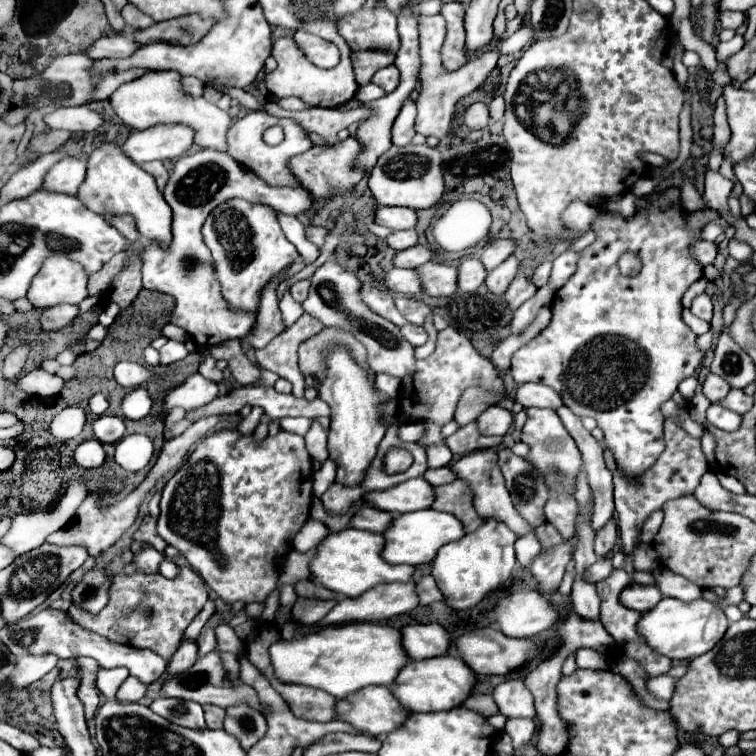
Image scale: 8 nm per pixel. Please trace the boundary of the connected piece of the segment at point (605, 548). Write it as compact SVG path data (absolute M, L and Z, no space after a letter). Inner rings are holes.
M610 520L608 526L604 526L604 530L600 530L594 538L594 552L598 558L606 558L614 544L616 544L616 538L618 538L618 530L616 530L616 522Z

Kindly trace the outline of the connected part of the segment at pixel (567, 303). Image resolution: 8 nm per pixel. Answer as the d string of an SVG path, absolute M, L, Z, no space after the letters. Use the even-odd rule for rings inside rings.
M650 208L646 212L636 212L630 220L624 220L616 212L606 212L606 216L598 218L594 222L596 242L584 248L574 276L556 292L550 324L544 332L514 352L510 364L510 374L518 384L546 384L560 394L564 406L568 406L576 416L592 416L602 428L604 442L614 452L616 464L624 476L642 474L656 464L666 448L660 406L672 398L682 380L696 372L704 358L704 350L696 344L698 336L680 316L682 294L702 276L702 266L690 256L690 244L700 240L700 230L686 228L684 216L686 212L676 208ZM622 252L640 254L642 270L638 276L626 278L620 274L616 262Z

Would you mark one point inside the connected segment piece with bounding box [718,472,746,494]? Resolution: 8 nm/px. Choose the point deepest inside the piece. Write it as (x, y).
(728, 482)

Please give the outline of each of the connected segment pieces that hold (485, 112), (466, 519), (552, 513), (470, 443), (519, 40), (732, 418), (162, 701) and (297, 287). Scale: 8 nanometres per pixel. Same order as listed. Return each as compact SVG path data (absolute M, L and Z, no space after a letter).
M476 102L464 112L464 124L470 130L486 128L488 122L490 122L490 110L488 110L488 104L484 102Z
M450 482L444 486L436 486L436 500L432 504L434 510L448 512L456 516L464 524L464 532L472 532L480 524L480 516L472 510L472 498L468 498L468 490L464 490L464 482Z
M552 494L544 510L546 510L546 520L552 522L564 538L574 536L576 532L574 524L576 524L576 514L578 514L578 506L574 498L568 498L564 494Z
M468 426L468 428L460 428L460 430L456 430L456 434L450 436L450 438L446 438L444 444L452 450L452 454L464 456L464 454L468 454L468 452L476 452L476 450L498 448L498 446L502 444L502 438L476 434L476 428L474 428L474 426Z
M522 26L518 32L514 32L508 40L500 42L498 44L498 50L500 54L514 54L514 52L520 52L528 42L534 40L534 30L532 28L526 28Z
M712 404L706 412L706 418L708 422L712 422L716 428L724 430L724 432L734 432L740 428L740 422L742 422L742 416L728 410L728 408L722 408L718 404Z
M158 698L152 702L150 708L172 724L178 724L184 728L196 728L196 730L206 728L202 706L196 702L186 702L176 698Z
M300 280L300 282L296 282L292 288L290 288L290 294L292 294L292 298L296 300L296 302L304 302L306 298L308 298L308 290L310 290L310 280Z

